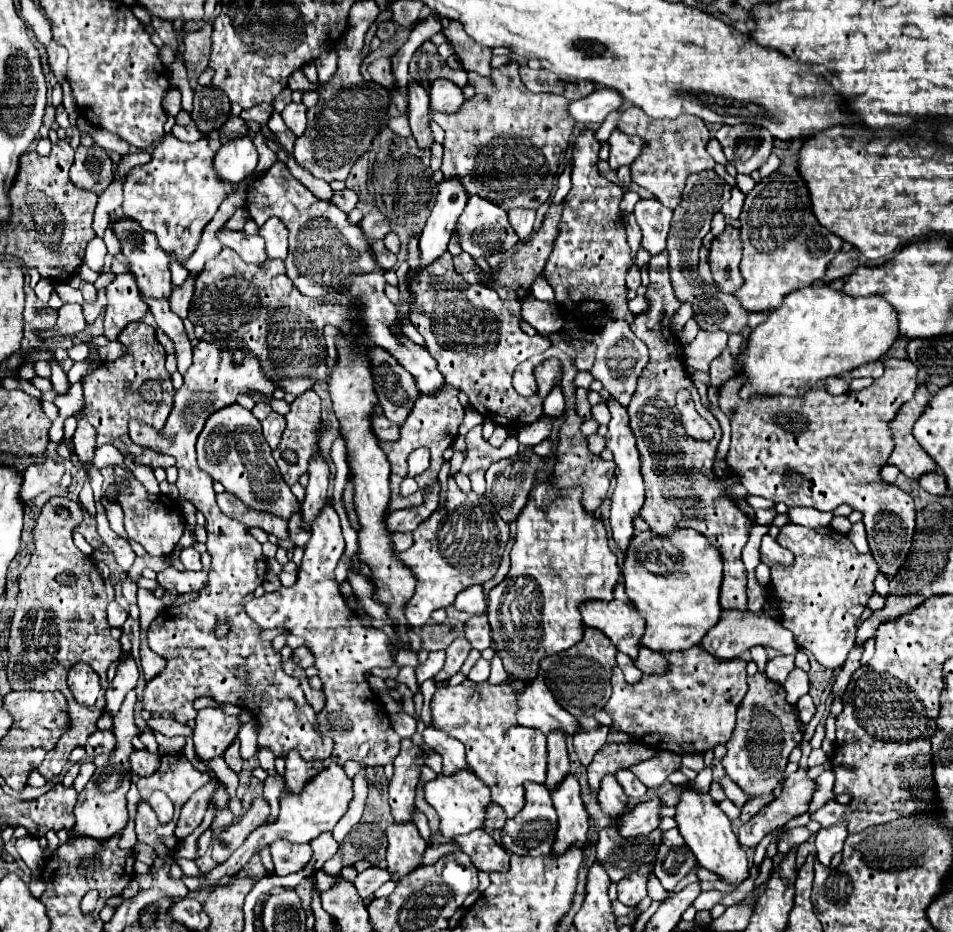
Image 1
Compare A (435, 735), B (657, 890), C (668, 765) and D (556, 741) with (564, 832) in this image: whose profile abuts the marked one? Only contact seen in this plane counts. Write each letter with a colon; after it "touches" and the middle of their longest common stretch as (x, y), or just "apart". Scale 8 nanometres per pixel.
A: apart
B: apart
C: apart
D: touches (560, 781)

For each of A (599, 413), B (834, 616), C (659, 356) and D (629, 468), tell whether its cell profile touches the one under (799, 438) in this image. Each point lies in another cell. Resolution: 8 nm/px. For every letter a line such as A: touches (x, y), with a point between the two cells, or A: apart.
A: apart
B: touches (875, 560)
C: touches (717, 447)
D: apart

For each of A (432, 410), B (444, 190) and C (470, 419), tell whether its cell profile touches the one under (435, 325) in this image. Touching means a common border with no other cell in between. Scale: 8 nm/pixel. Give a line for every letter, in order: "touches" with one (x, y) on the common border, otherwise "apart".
A: touches (452, 385)
B: touches (434, 260)
C: touches (477, 410)

